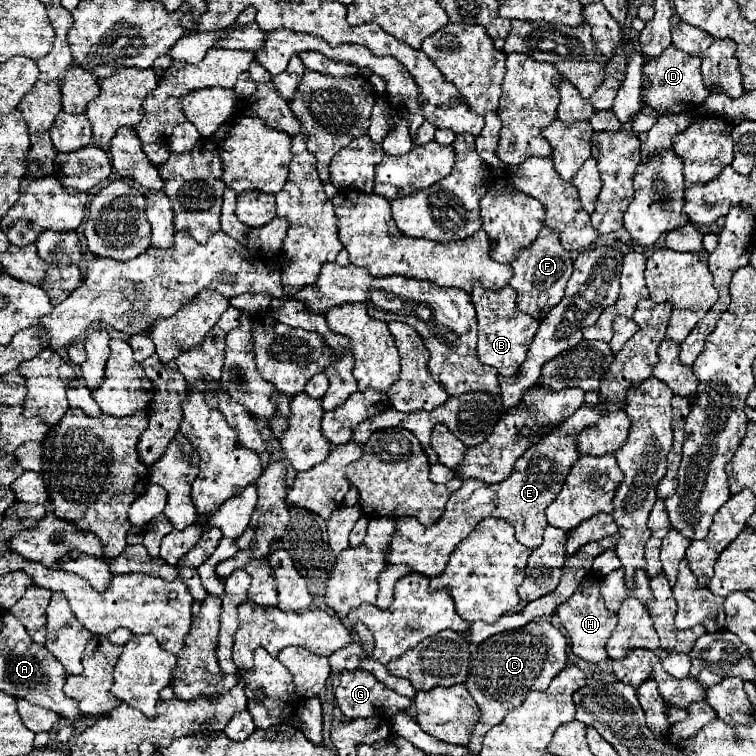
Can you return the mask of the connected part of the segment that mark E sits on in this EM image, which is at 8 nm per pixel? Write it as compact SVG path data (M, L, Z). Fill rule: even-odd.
M584 404L578 408L568 420L564 420L558 428L546 434L536 446L530 446L520 460L516 462L508 480L498 484L486 484L484 480L462 480L462 488L456 490L440 520L432 526L422 526L418 520L412 518L398 518L396 532L392 536L388 564L404 564L410 566L414 572L424 572L426 576L440 576L448 564L448 556L452 550L476 528L476 524L488 516L502 518L510 522L516 530L516 540L528 548L536 548L542 544L542 532L548 526L546 508L556 500L572 464L580 458L578 452L578 434L602 416L600 408L590 408Z

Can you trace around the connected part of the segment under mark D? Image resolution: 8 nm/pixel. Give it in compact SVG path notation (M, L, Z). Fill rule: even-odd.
M674 46L664 50L662 56L656 56L642 66L642 84L648 84L648 88L642 88L642 94L640 94L642 102L660 114L694 112L710 94L708 88L704 88L702 84L700 58L680 52Z

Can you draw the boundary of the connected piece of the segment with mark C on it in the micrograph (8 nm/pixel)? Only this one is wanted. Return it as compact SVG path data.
M532 620L518 630L506 630L490 636L472 648L468 692L482 710L480 722L498 724L510 710L520 706L530 690L546 690L552 678L566 666L566 638L548 620Z

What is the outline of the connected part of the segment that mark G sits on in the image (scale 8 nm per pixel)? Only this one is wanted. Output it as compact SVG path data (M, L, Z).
M348 670L340 674L336 702L348 718L390 716L412 706L412 700L392 692L380 680L376 680L376 676L364 670Z

